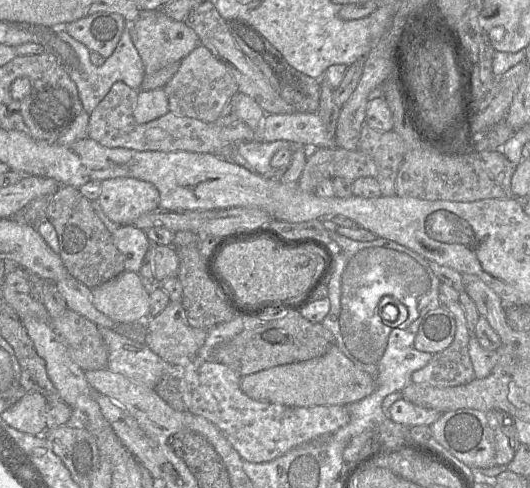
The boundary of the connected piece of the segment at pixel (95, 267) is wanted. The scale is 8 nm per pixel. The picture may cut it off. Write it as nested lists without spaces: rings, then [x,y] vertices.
[[[58,186],[45,209],[46,218],[55,228],[59,241],[59,257],[69,274],[93,289],[125,271],[124,257],[113,244],[112,234],[94,212],[91,201],[77,188]]]

